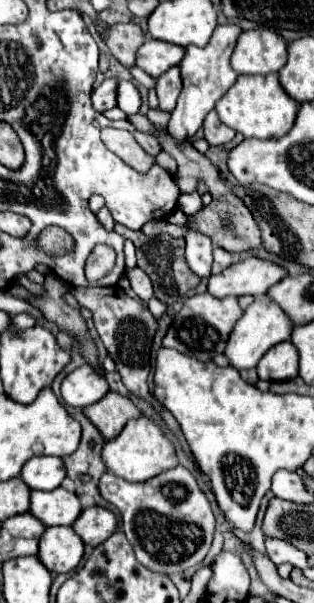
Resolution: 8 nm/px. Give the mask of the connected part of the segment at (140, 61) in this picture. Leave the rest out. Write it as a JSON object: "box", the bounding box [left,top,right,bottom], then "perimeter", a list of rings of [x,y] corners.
{"box":[136,40,186,78],"perimeter":[[[146,40],[136,54],[136,66],[140,66],[152,78],[162,76],[172,66],[178,66],[186,54],[186,48],[174,46],[162,40]]]}

